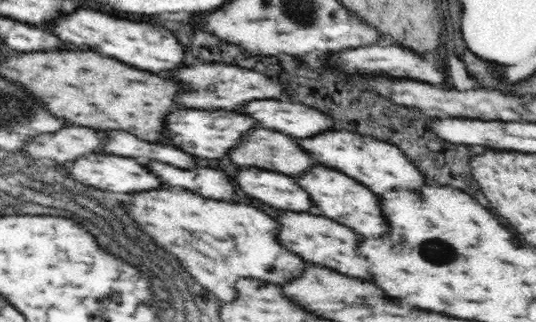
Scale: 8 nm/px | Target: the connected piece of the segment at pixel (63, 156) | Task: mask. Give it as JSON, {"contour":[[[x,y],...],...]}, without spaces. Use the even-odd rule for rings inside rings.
{"contour":[[[66,125],[56,133],[38,134],[38,137],[32,137],[26,143],[24,151],[34,159],[48,157],[62,165],[86,153],[100,153],[102,143],[104,143],[102,133],[96,133],[94,129],[88,127]]]}

